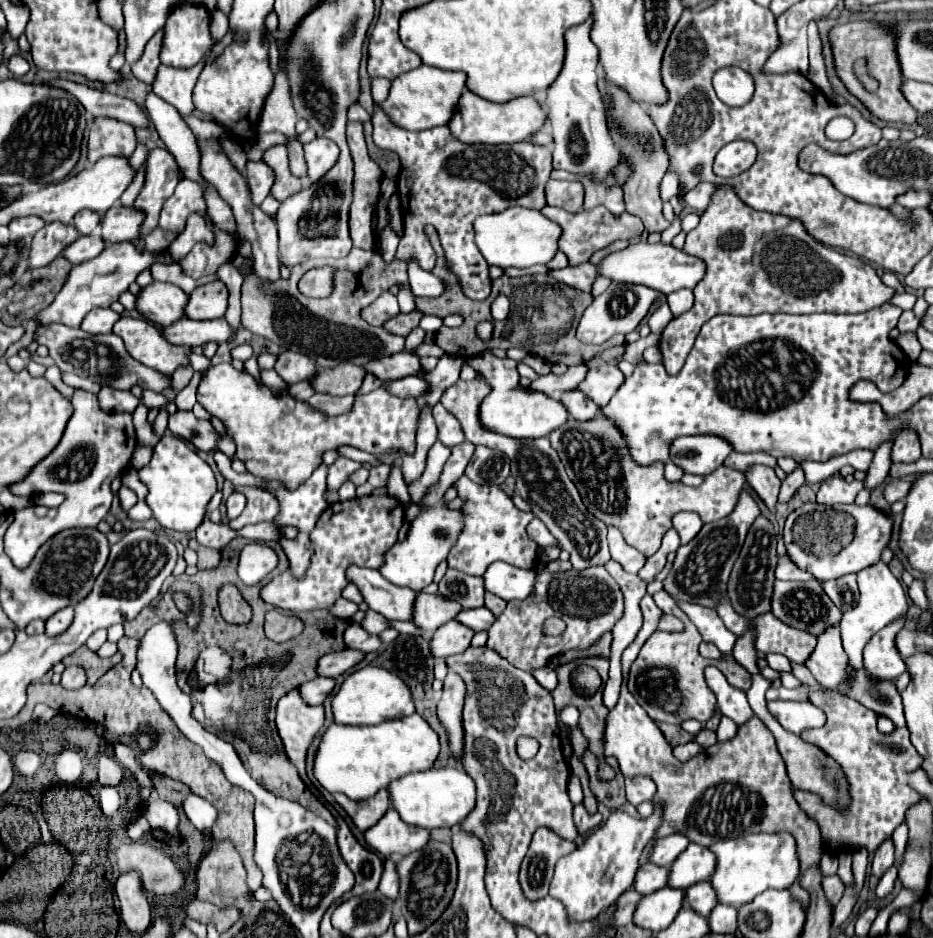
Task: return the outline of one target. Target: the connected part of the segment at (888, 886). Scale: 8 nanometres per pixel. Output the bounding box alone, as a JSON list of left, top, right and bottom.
[876,866,898,898]

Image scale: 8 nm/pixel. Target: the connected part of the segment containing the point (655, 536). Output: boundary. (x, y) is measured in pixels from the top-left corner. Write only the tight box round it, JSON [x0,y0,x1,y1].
[548,412,746,556]

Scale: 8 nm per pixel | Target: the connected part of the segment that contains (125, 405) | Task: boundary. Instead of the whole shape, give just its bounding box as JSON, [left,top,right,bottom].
[100,386,140,412]

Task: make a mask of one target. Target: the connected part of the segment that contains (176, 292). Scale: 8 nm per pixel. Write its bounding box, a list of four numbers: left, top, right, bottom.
[136,280,188,328]

